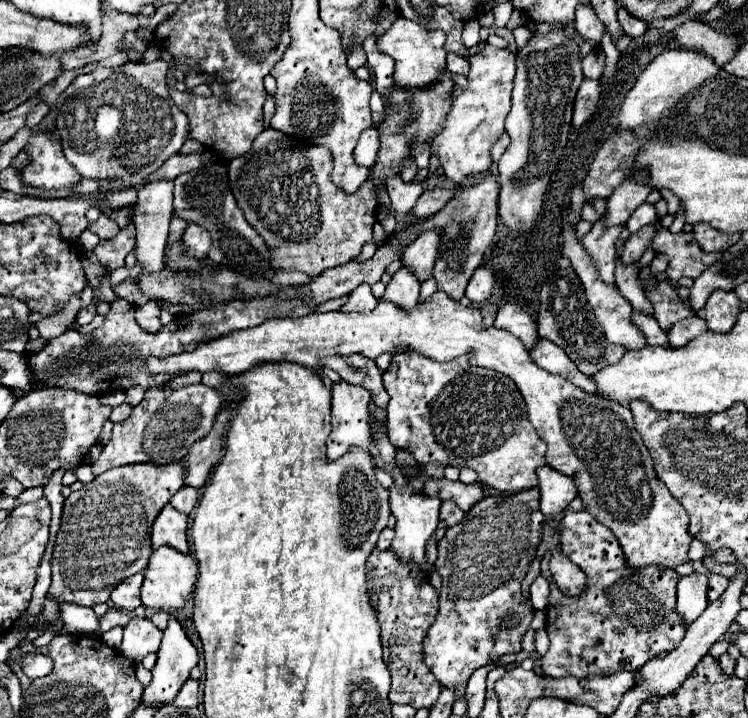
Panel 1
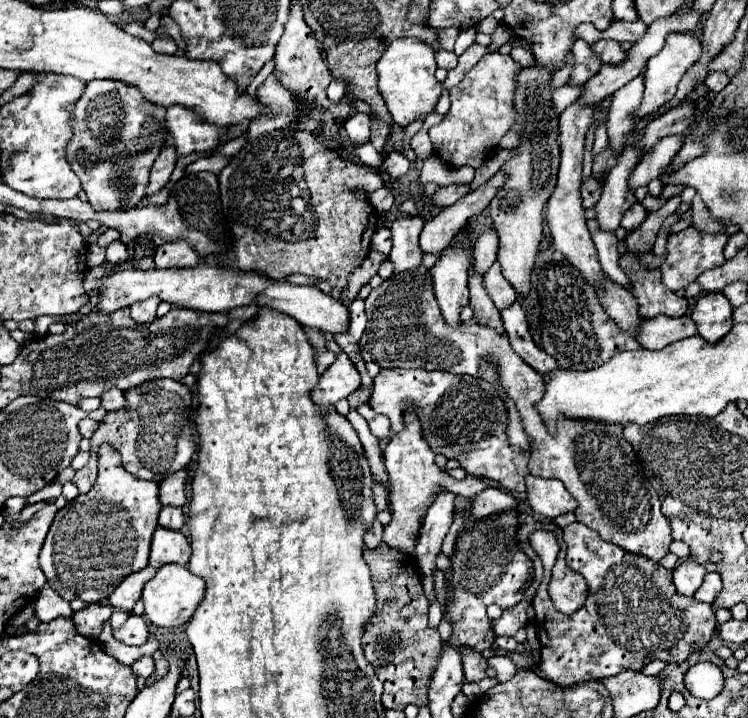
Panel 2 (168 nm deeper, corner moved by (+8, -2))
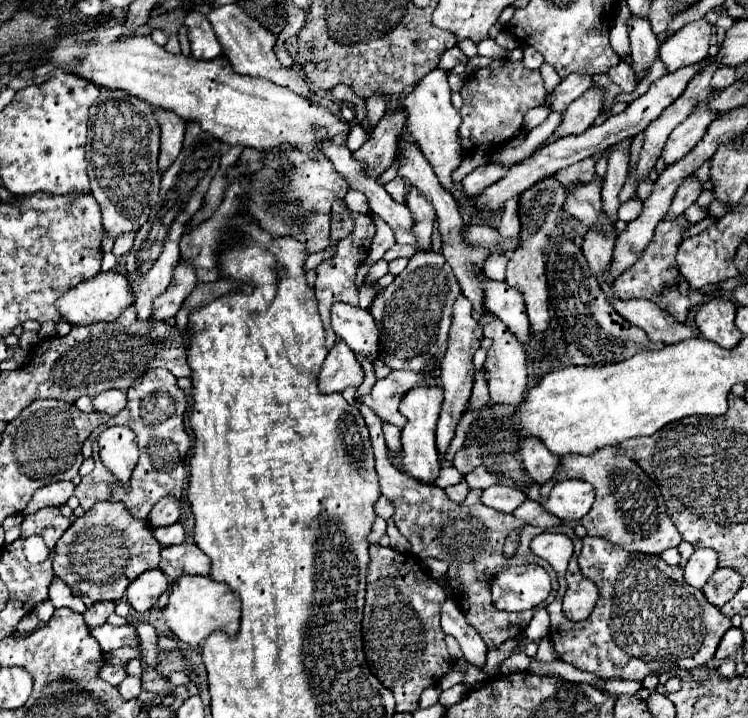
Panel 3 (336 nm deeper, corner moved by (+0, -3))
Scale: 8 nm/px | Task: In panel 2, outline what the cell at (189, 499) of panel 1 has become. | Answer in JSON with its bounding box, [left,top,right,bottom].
[158,507,184,529]

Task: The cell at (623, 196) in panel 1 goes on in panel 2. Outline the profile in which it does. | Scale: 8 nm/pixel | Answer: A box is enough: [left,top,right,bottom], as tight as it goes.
[628,135,684,191]

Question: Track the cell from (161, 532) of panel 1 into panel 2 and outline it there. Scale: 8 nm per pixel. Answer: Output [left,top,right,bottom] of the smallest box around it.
[150,527,190,569]

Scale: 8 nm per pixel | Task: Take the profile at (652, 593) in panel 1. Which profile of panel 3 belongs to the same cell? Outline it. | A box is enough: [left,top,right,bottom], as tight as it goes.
[548,536,732,680]

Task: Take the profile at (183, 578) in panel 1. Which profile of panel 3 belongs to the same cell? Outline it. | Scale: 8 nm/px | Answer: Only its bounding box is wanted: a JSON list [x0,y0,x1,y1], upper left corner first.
[164,576,240,646]

